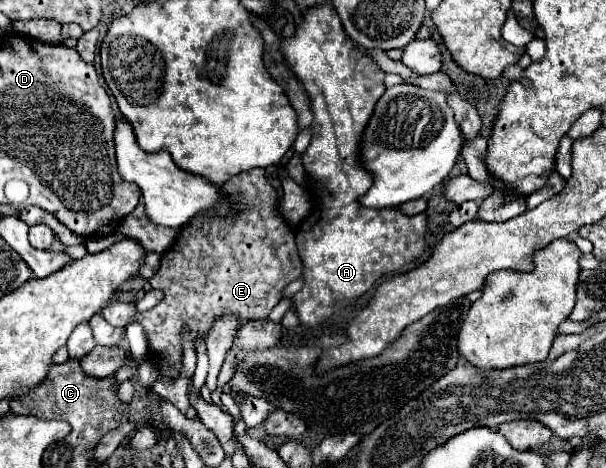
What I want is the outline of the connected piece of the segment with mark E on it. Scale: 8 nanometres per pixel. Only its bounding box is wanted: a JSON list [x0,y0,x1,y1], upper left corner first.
[101,169,303,367]

